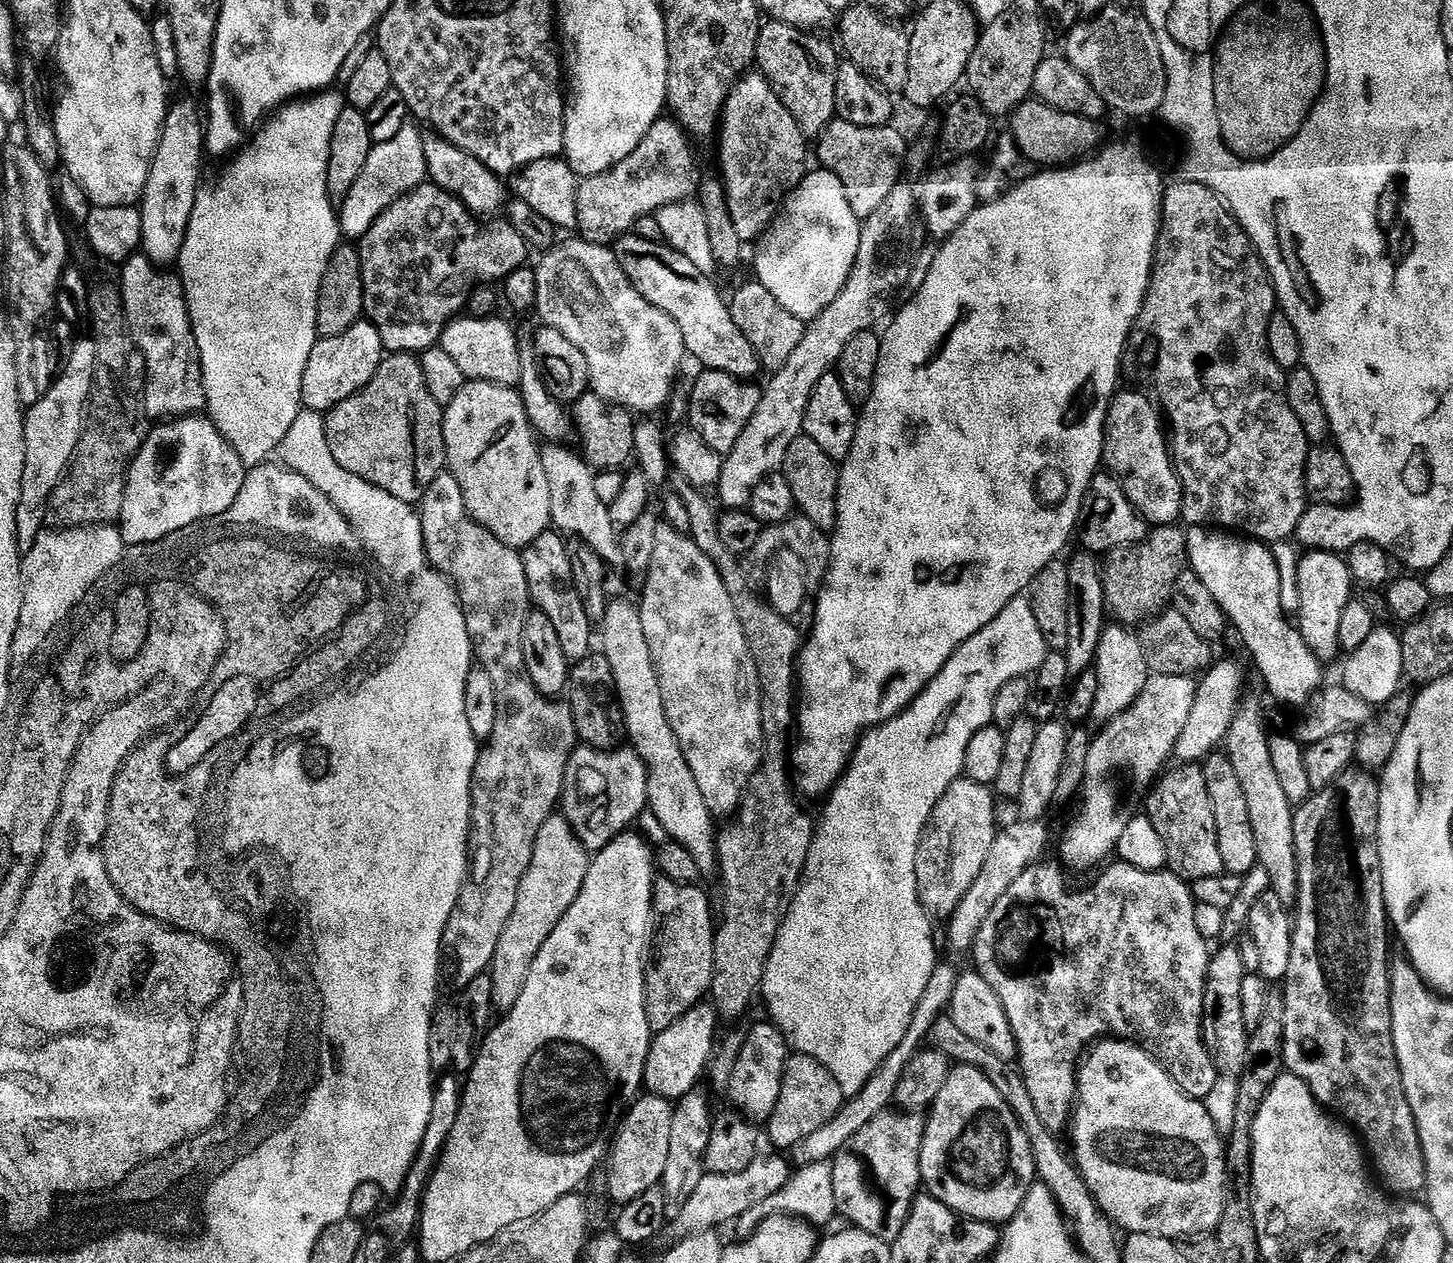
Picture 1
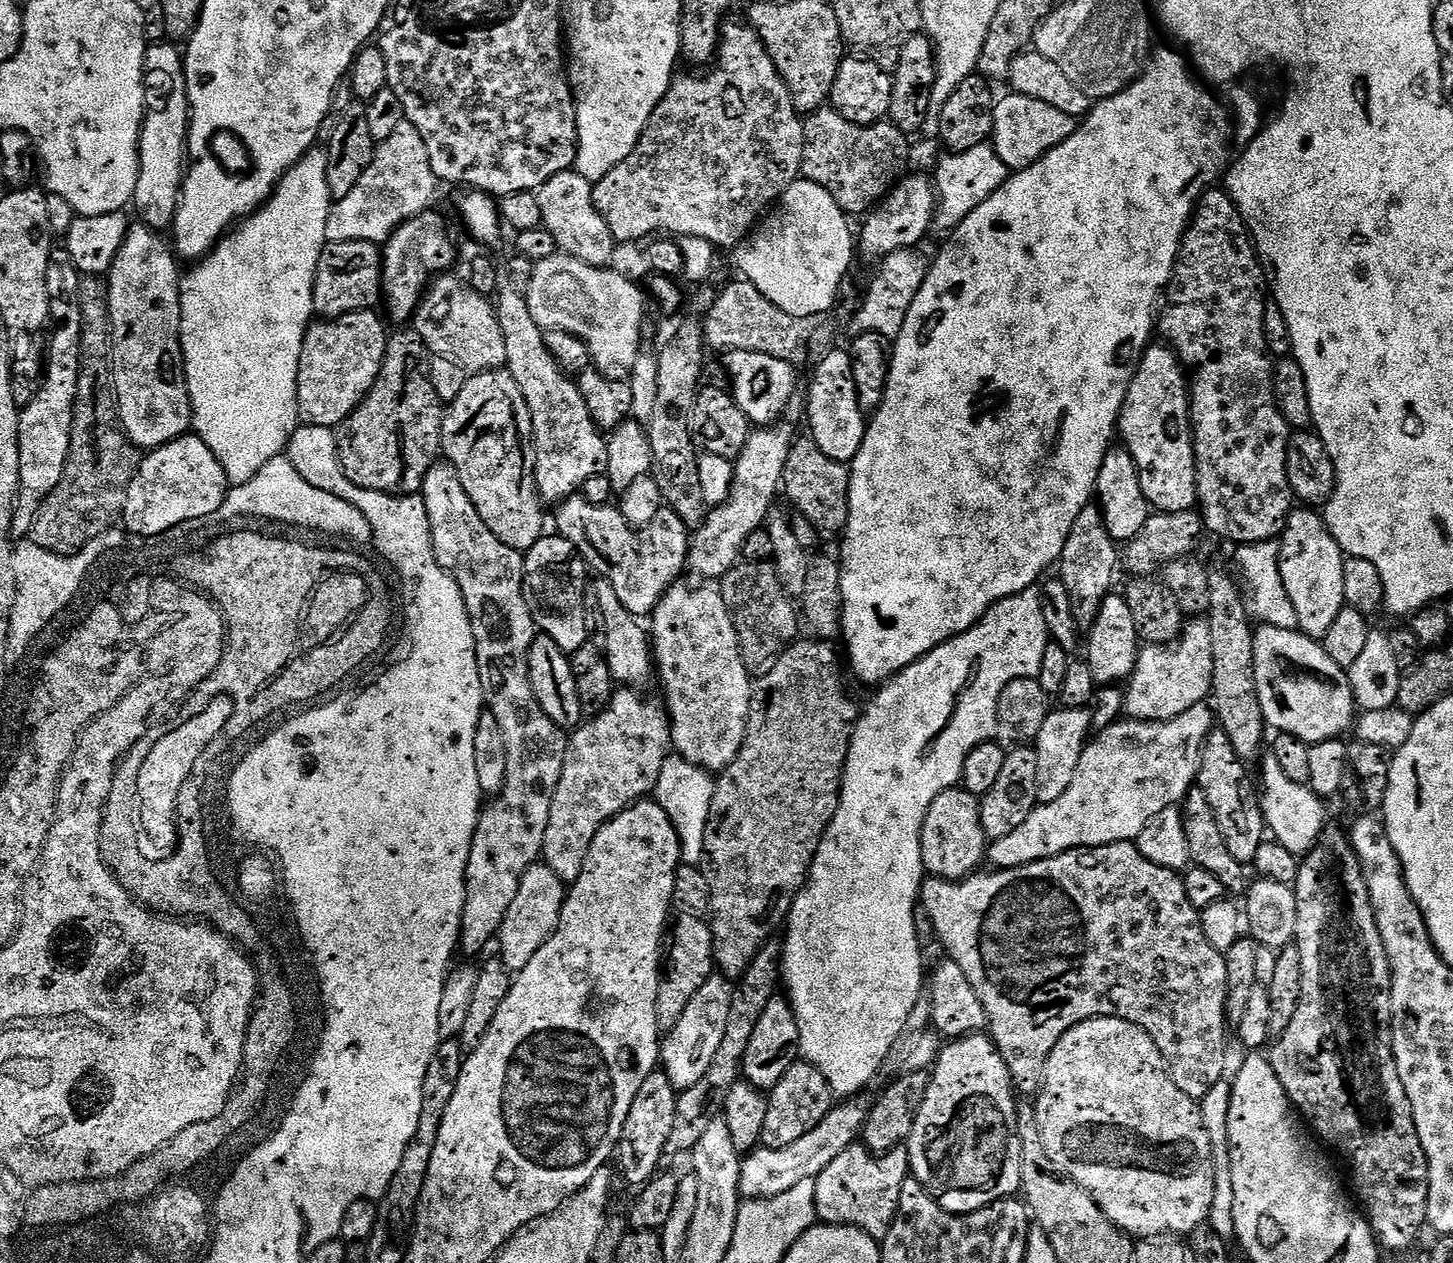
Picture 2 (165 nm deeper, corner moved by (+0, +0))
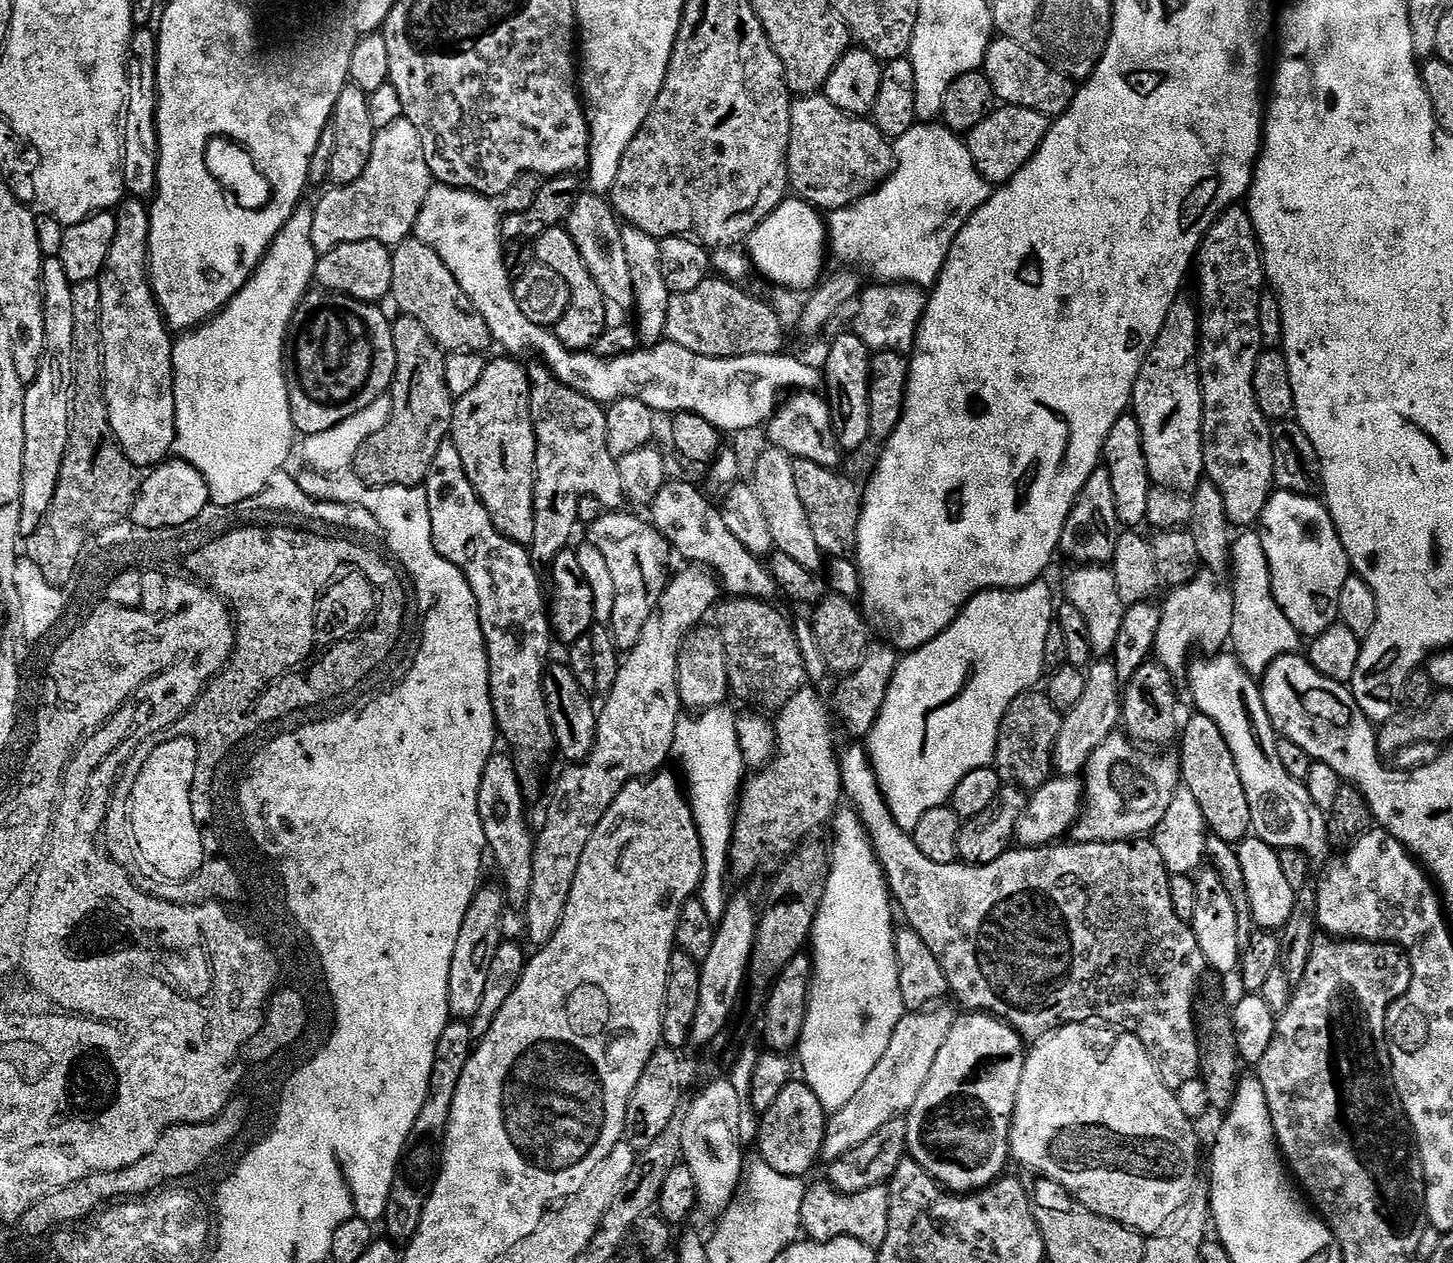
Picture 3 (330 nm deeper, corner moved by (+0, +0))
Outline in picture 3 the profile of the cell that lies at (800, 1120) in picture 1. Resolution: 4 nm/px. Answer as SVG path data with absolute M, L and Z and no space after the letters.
M793 1082L778 1094L774 1106L759 1117L760 1133L756 1136L756 1144L760 1147L758 1156L765 1160L770 1169L779 1174L807 1177L807 1172L821 1159L820 1151L824 1145L824 1135L828 1125L828 1116L822 1102L818 1102L818 1094L810 1090L803 1082Z

